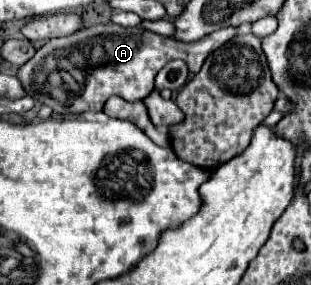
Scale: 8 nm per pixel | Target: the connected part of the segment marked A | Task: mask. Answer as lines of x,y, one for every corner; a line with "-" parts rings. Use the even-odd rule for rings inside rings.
116,23
80,27
72,35
50,39
36,55
20,67
18,79
26,93
42,105
50,105
54,113
72,115
90,109
102,111
108,97
118,95
126,101
140,101
154,89
156,73
166,61
182,59
190,73
198,73
204,59
220,45
228,43
238,29
218,29
198,41
184,43
174,37
162,37
142,27
122,27

